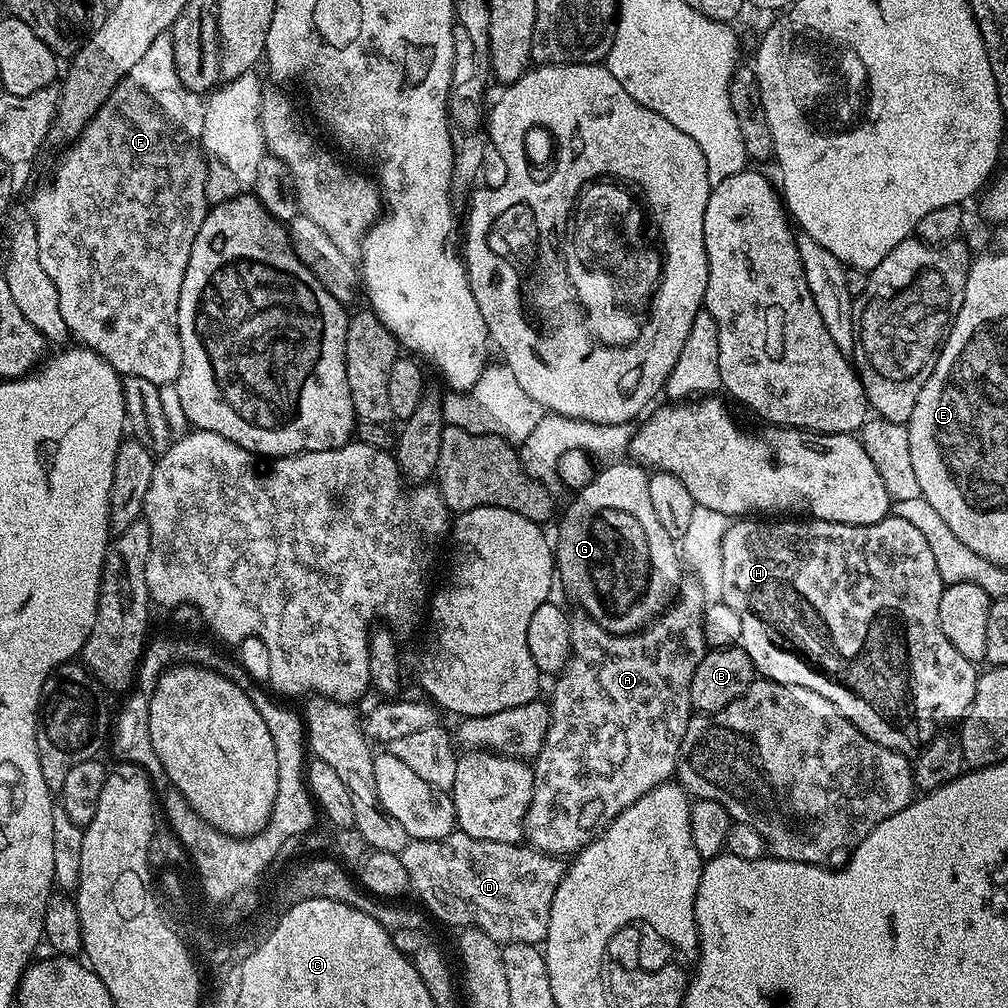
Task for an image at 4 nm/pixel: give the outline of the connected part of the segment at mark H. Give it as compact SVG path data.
M890 514L873 524L839 524L815 518L776 518L771 524L768 520L771 519L733 519L729 523L725 537L722 538L722 574L718 578L719 599L726 606L732 607L742 621L739 647L744 648L746 654L750 654L753 669L765 680L806 686L814 690L814 694L822 694L822 698L834 702L836 709L859 732L866 734L866 738L895 752L911 753L930 743L941 730L963 720L964 715L970 710L970 702L974 702L978 668L973 661L962 658L962 654L954 650L950 638L942 634L942 626L938 622L938 602L942 602L946 585L938 574L938 565L930 551L930 542L926 542L926 534L918 530L918 526L914 526L914 522L910 522L904 514Z

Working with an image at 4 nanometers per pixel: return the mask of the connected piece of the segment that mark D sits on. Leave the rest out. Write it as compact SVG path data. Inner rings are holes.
M454 830L446 838L437 840L409 839L408 845L399 856L402 865L406 866L411 891L416 892L417 898L425 904L423 907L432 916L436 915L442 923L481 928L502 946L543 943L546 930L549 929L554 890L561 884L566 871L565 861L561 857L538 851L524 842L490 842L482 838L470 838L470 834L459 830Z

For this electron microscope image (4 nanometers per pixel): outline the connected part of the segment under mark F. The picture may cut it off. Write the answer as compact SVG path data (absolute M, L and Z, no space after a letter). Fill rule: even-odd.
M168 32L158 34L150 45L150 50L122 82L106 98L106 102L94 114L94 118L82 129L80 137L67 145L64 161L56 168L49 184L44 184L32 196L26 205L26 211L32 217L36 227L38 240L38 259L42 262L42 270L46 270L50 282L54 282L54 290L58 292L58 310L62 310L69 333L77 336L79 343L96 352L121 377L146 378L157 385L171 384L182 370L182 338L178 334L178 298L182 294L182 278L186 278L186 262L190 262L190 250L194 246L194 238L198 238L198 230L202 230L202 222L209 210L206 194L206 178L208 162L200 148L200 135L204 121L204 100L201 93L186 90L182 80L178 78L178 70L174 70L174 52L172 37Z

